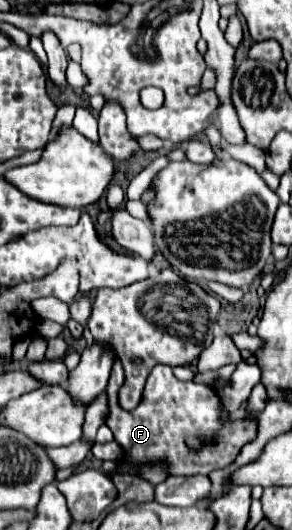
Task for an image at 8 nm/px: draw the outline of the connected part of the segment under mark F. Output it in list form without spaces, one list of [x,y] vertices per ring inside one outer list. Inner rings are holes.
[[[118,358],[115,359],[113,369],[107,384],[109,391],[109,415],[107,427],[113,431],[115,441],[123,447],[125,457],[129,461],[149,461],[149,459],[167,459],[171,475],[209,475],[213,469],[227,467],[235,461],[239,449],[253,441],[257,435],[257,423],[239,419],[235,423],[221,425],[221,415],[227,411],[221,407],[217,393],[211,387],[197,385],[193,381],[179,381],[169,365],[157,365],[151,369],[143,397],[133,411],[125,411],[119,405],[119,387],[124,383],[124,371]],[[201,435],[207,437],[209,443],[199,453],[193,453],[185,445],[185,437]]]

